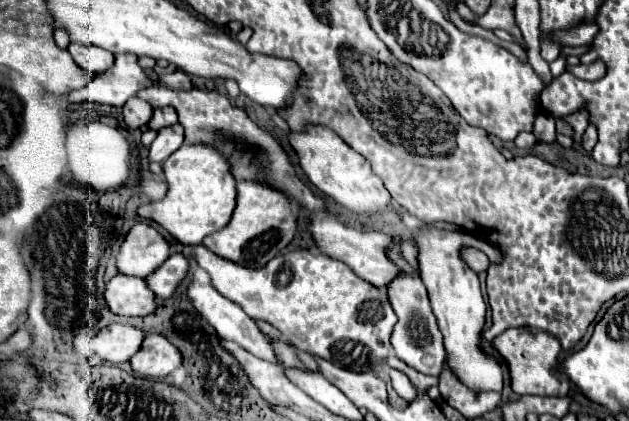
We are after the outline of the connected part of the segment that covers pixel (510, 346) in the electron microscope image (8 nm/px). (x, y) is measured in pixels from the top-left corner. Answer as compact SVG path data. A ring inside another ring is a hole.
M511 328L495 338L495 348L507 360L511 370L511 388L517 394L537 394L537 396L567 396L569 380L557 374L561 344L551 334L537 328Z

